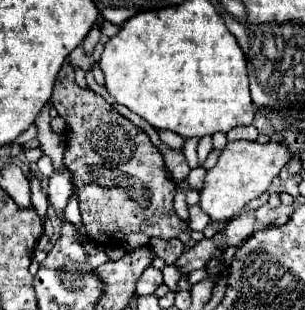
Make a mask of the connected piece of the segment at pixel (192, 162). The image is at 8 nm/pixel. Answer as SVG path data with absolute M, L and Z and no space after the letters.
M195 137L193 139L187 139L185 145L183 145L183 153L185 153L187 163L189 163L191 169L199 165L199 161L197 161L197 145L199 145L199 139L195 139Z

